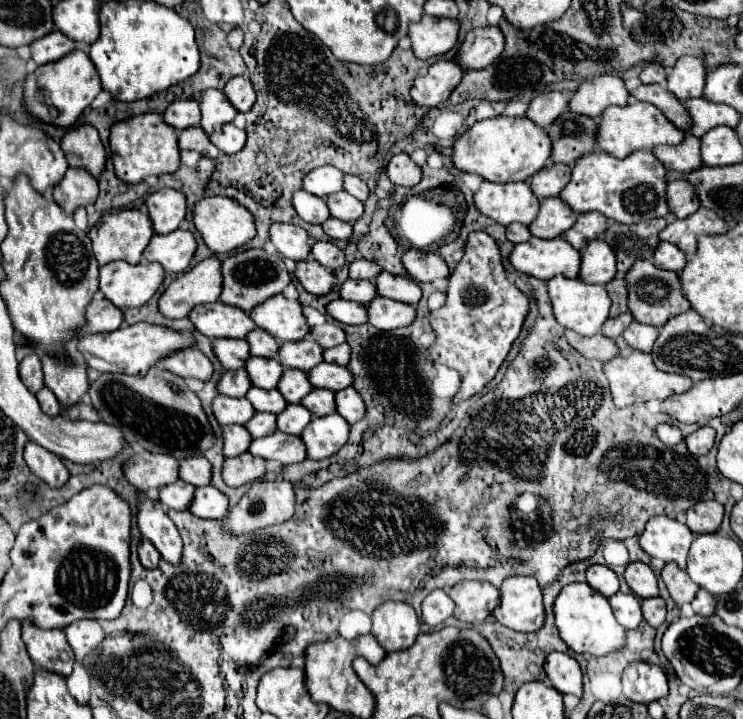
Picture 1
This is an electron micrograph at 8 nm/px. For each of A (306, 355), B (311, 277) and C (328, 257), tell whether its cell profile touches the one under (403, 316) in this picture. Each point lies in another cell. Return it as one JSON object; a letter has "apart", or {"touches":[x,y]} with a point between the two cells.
{"A":"apart","B":"apart","C":"apart"}

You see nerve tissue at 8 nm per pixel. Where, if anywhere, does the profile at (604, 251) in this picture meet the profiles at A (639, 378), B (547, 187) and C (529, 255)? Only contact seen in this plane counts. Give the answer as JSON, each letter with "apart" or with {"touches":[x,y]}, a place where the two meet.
{"A":"apart","B":"apart","C":{"touches":[579,265]}}

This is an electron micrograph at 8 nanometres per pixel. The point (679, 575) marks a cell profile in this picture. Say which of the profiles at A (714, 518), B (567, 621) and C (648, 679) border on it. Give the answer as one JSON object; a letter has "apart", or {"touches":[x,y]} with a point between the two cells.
{"A":"apart","B":"apart","C":"apart"}

